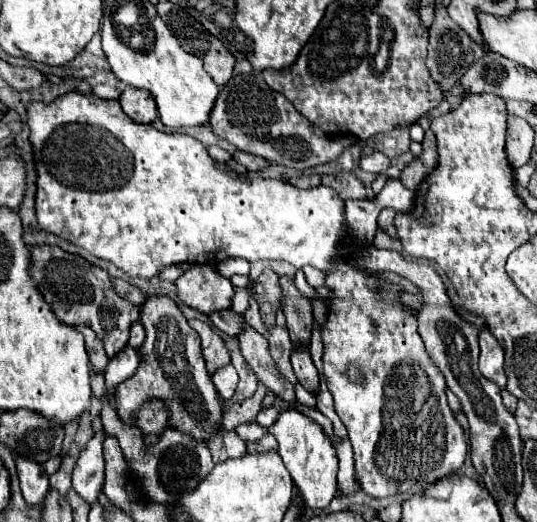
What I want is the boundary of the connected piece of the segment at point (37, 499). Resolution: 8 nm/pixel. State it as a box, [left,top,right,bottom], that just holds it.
[17,457,49,505]

